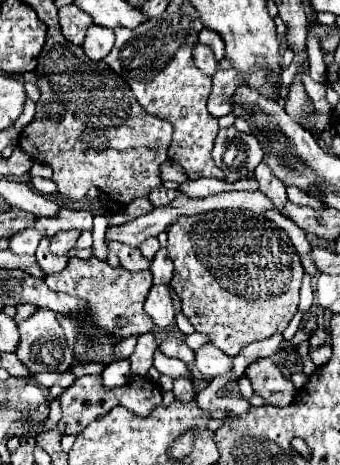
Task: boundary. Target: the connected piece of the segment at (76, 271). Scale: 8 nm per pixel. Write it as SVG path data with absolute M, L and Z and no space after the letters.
M90 257L90 259L70 259L68 267L56 275L48 275L46 285L52 291L64 291L72 293L74 297L82 297L90 305L90 321L96 327L102 327L122 339L126 337L136 337L140 333L152 331L154 323L142 309L144 299L152 287L152 273L142 271L142 273L130 273L126 269L110 269L108 263Z

